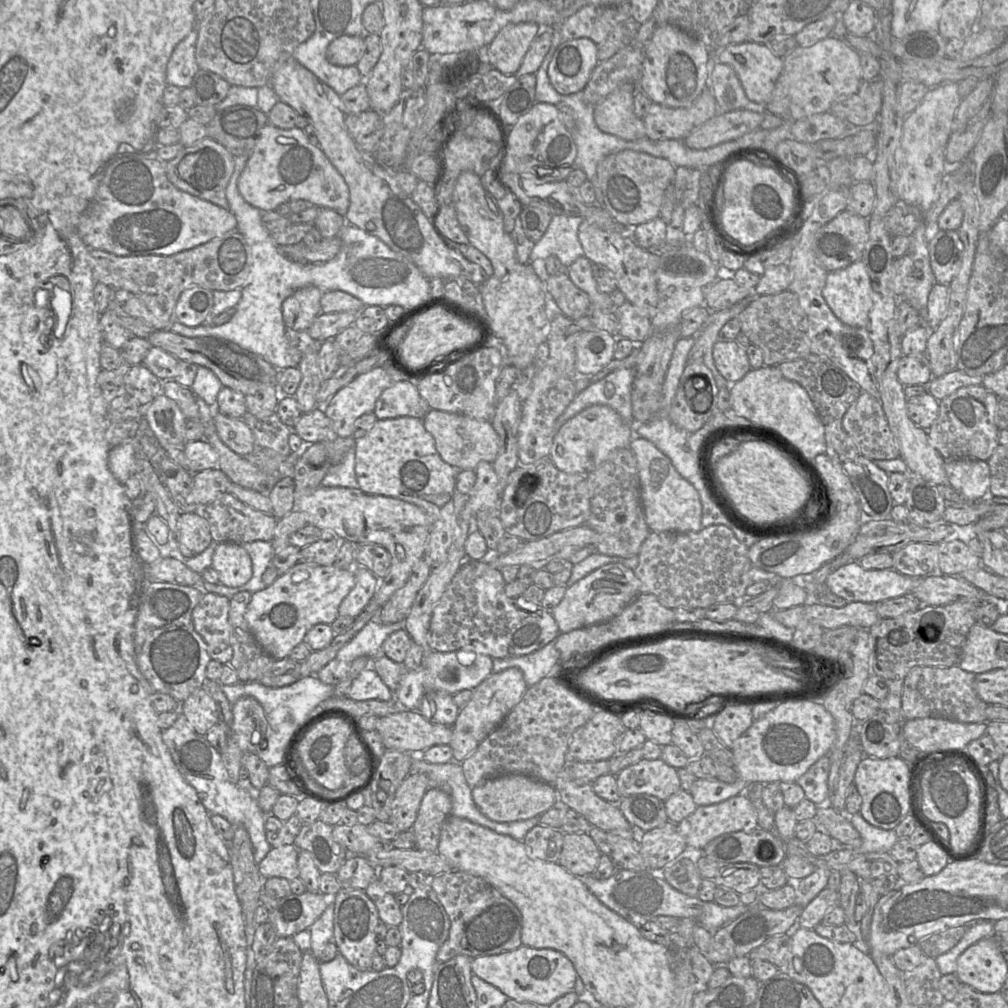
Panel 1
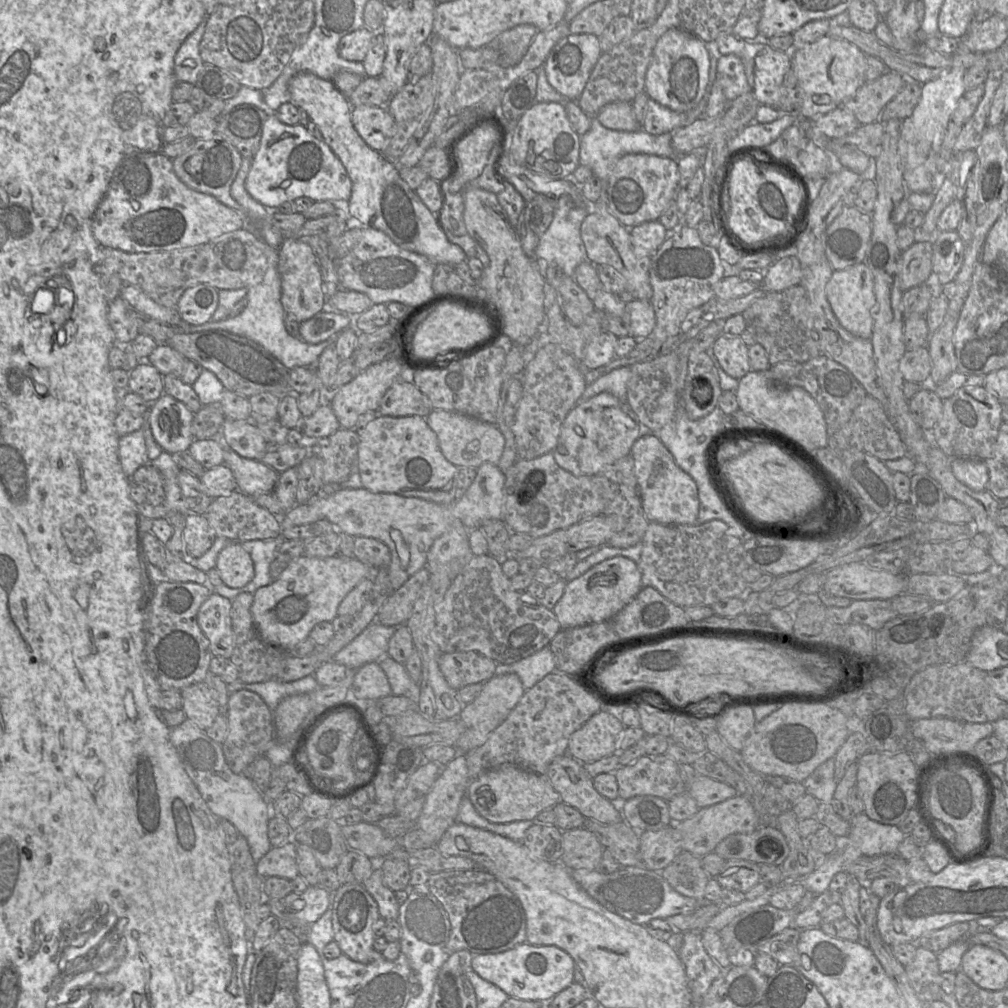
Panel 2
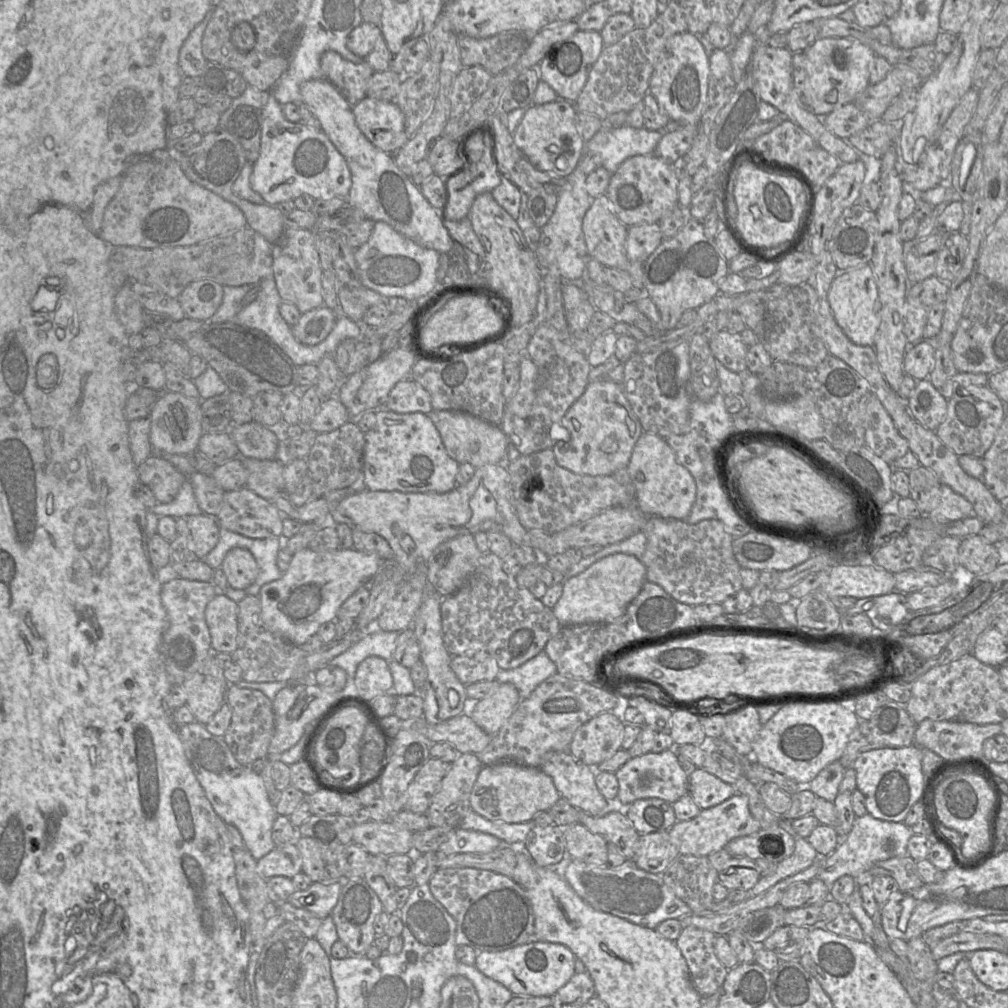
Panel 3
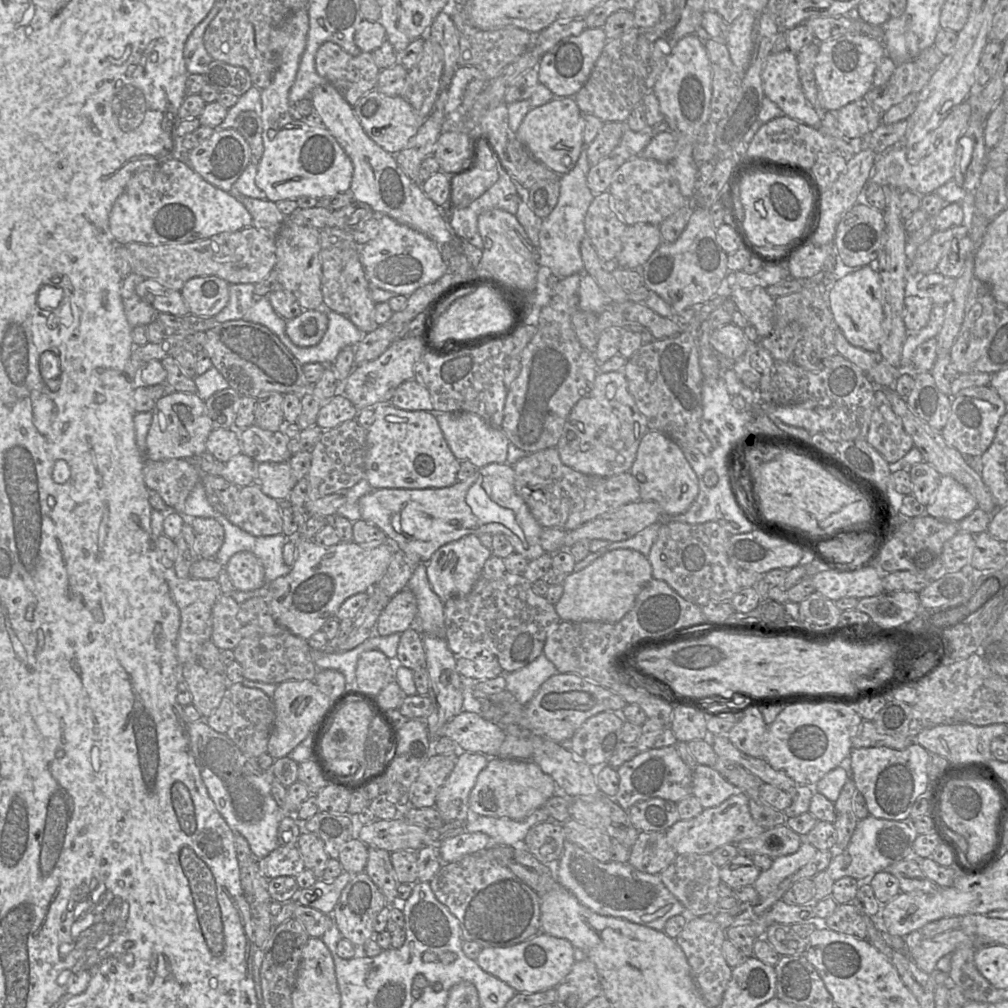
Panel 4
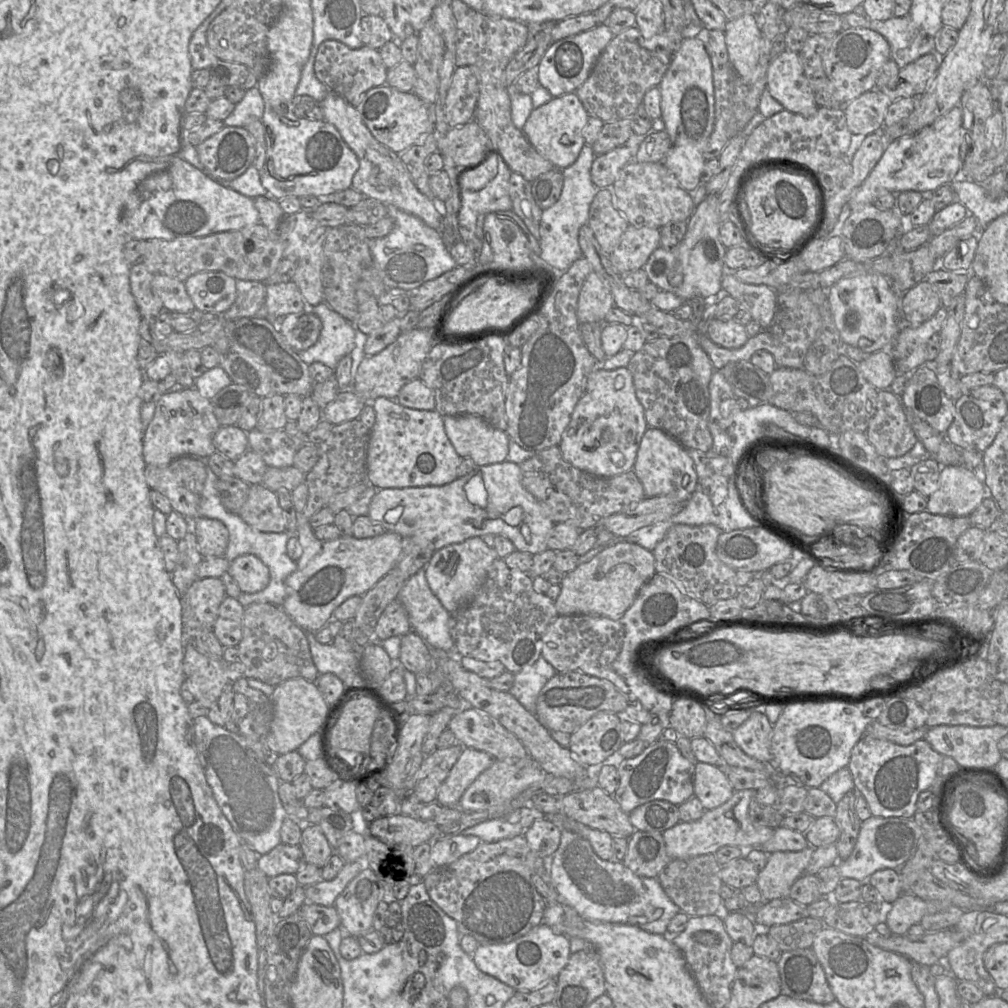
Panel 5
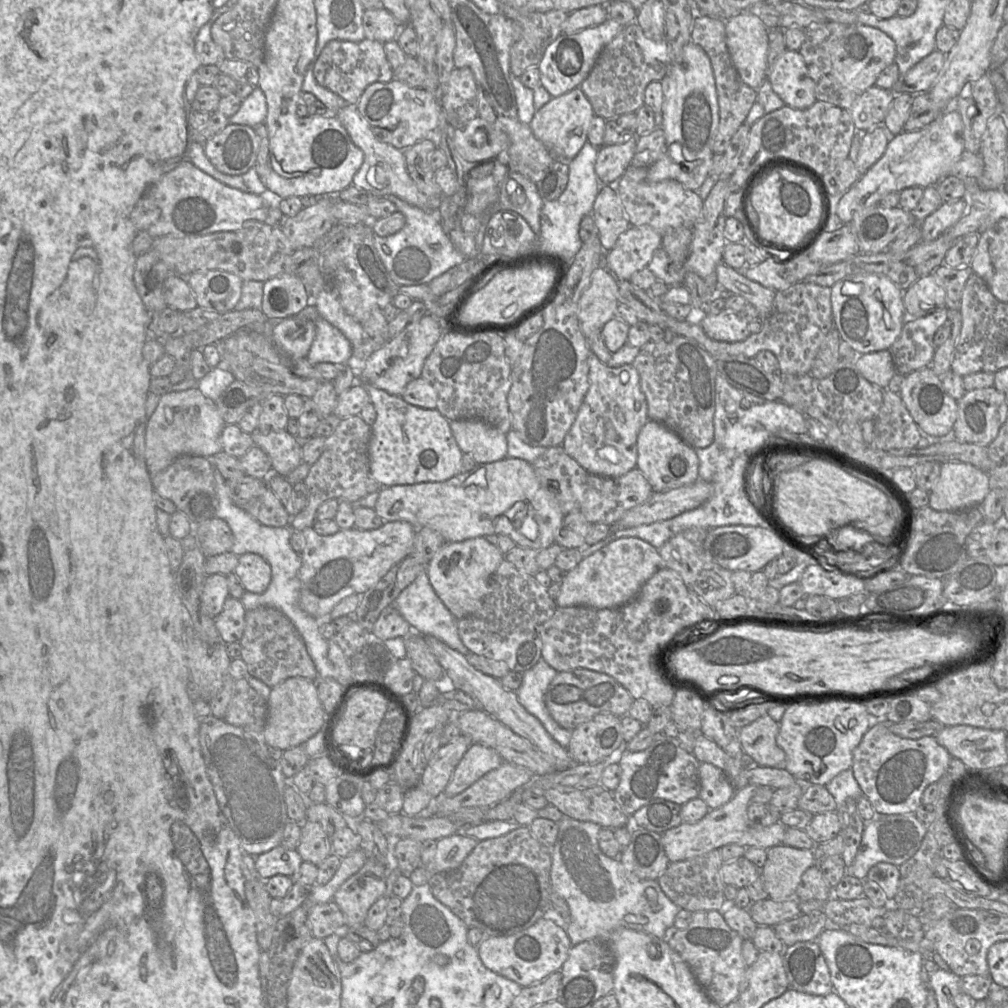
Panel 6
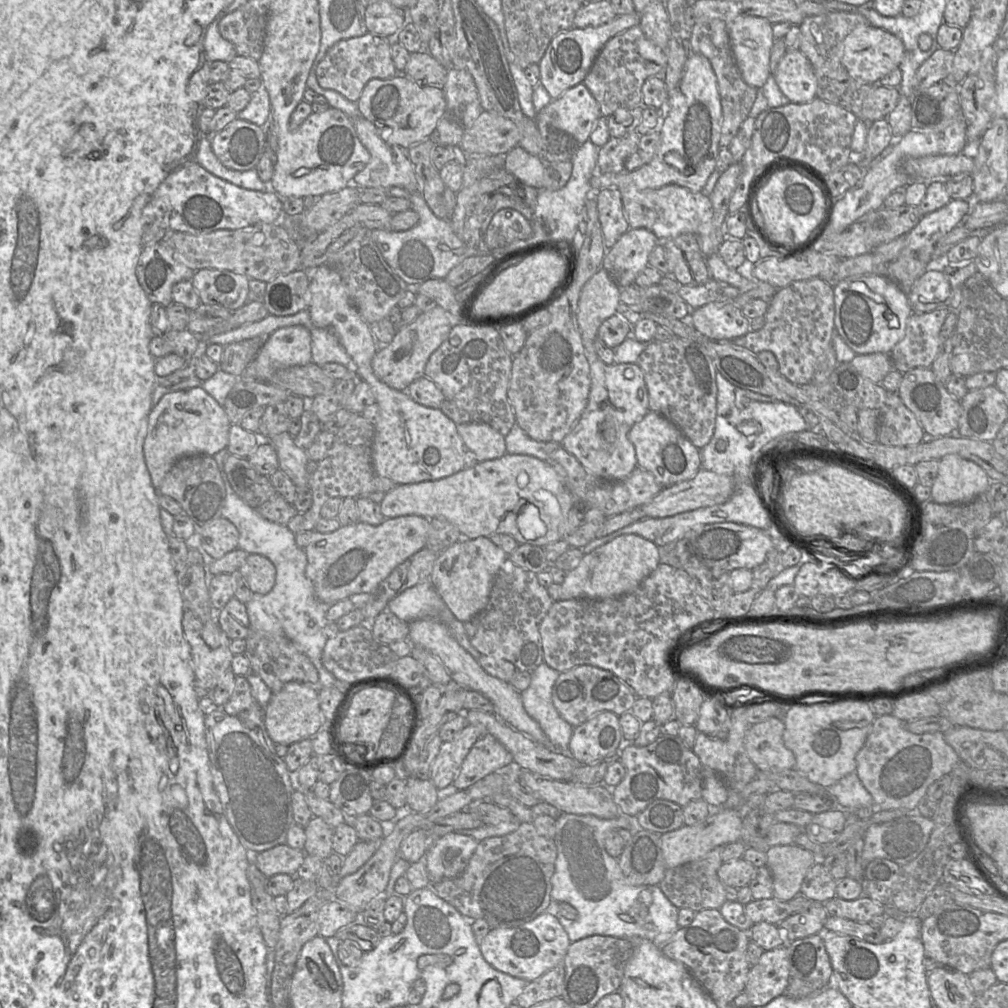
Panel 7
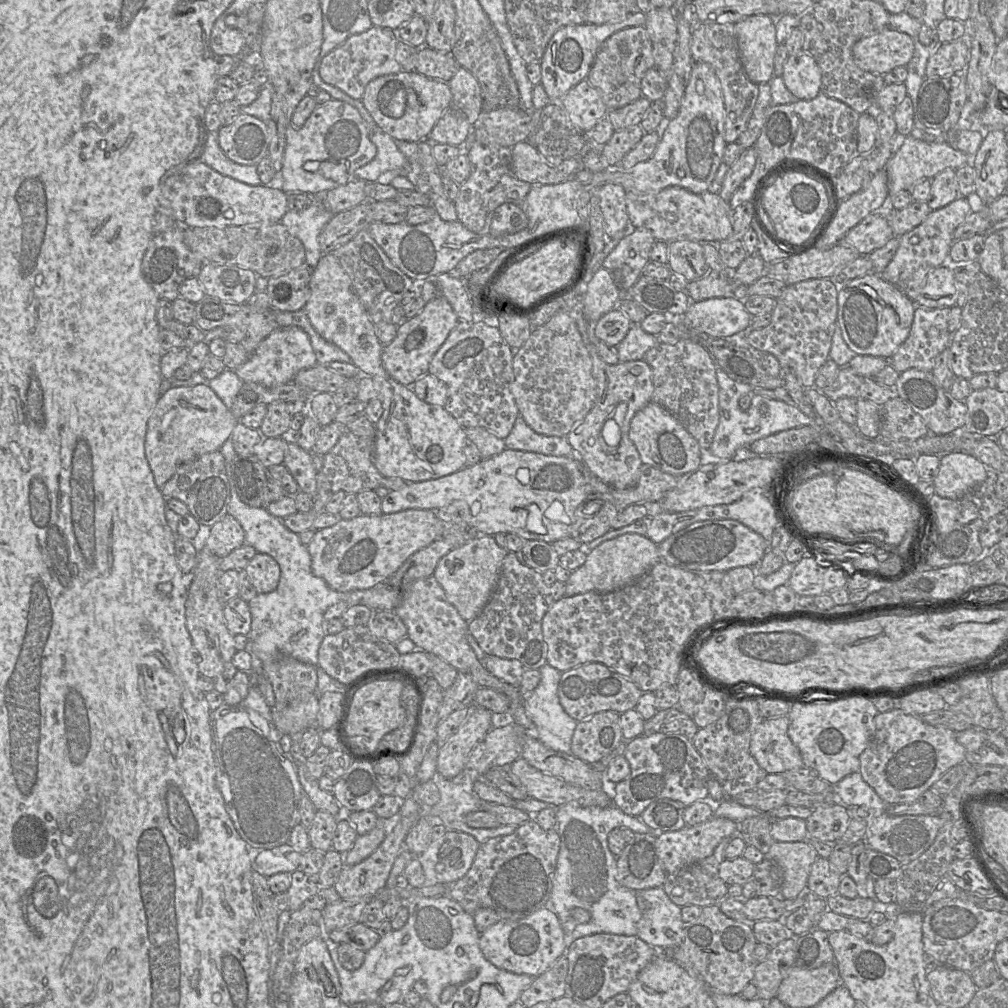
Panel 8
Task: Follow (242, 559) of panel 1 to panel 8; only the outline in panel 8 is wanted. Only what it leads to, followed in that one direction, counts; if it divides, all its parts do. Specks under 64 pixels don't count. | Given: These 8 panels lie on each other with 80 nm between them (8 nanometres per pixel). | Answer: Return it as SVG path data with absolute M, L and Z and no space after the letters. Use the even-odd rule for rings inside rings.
M257 552L244 568L246 577L258 594L274 591L280 581L280 566L270 555Z

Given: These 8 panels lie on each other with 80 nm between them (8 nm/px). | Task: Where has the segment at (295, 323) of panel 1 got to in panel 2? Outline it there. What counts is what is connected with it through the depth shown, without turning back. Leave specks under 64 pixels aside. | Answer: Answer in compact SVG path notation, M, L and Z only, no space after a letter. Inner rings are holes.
M285 237L278 248L278 257L278 272L281 278L281 303L284 312L293 315L301 323L325 309L326 290L320 265L312 248L299 239Z

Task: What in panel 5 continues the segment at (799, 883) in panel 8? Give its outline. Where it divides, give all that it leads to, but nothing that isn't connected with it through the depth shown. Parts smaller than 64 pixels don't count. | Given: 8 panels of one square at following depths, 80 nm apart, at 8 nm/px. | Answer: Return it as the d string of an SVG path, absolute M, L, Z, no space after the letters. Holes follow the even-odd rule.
M808 845L801 851L778 851L768 855L767 864L759 871L756 881L763 902L789 897L791 886L804 875L814 849Z

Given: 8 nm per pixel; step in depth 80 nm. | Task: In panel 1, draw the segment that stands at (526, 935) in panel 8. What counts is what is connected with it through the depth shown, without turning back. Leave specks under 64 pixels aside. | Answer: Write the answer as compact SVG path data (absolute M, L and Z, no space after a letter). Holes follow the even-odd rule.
M521 945L500 954L478 956L472 959L472 973L498 988L510 999L547 1007L557 998L574 991L578 976L573 963L563 953L551 949L536 949Z

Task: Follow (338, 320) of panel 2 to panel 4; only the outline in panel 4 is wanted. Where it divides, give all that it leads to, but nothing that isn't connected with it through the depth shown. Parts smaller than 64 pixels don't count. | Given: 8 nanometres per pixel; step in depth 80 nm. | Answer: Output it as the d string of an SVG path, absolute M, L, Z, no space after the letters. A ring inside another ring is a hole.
M303 310L302 313L286 321L286 334L300 347L317 345L327 330L328 317L323 310Z

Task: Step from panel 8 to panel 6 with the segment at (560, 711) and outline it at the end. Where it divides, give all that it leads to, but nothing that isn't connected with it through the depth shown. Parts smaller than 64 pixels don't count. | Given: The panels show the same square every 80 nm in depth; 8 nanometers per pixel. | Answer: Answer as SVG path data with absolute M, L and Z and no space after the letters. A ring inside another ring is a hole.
M540 658L531 669L523 672L522 684L515 692L519 703L542 723L555 741L567 748L572 731L562 728L551 717L545 704L545 694L557 673L543 658Z

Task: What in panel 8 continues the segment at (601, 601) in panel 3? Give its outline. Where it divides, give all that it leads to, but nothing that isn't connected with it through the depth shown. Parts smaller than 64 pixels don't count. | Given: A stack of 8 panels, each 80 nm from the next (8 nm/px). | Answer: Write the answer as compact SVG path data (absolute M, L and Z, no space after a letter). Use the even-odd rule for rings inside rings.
M627 533L607 540L592 550L585 563L571 573L565 582L565 596L620 590L641 578L659 561L658 545L640 534Z

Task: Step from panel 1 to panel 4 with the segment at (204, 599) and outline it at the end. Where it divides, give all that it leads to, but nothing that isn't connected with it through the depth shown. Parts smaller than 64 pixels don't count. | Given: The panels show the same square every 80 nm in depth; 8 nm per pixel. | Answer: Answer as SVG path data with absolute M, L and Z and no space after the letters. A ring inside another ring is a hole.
M222 594L212 608L211 640L220 650L233 650L241 640L238 619L240 604L229 595Z

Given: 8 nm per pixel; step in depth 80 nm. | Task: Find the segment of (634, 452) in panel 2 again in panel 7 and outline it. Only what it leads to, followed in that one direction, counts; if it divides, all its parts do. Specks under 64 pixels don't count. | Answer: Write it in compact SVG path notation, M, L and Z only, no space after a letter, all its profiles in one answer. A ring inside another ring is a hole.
M649 411L628 433L636 451L637 465L650 472L662 488L693 478L701 469L700 450L663 415Z

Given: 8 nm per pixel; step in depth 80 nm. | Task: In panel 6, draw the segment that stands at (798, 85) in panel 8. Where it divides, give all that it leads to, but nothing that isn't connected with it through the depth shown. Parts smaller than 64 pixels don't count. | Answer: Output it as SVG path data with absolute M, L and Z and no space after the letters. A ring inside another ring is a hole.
M787 49L783 52L768 68L767 79L774 92L791 108L804 110L817 101L815 82L799 51Z

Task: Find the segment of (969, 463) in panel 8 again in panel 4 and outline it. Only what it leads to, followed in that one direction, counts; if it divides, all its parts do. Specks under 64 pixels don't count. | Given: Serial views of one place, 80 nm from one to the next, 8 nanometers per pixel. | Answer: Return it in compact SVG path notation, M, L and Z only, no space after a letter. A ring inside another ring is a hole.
M941 476L925 512L940 520L959 522L977 507L975 498L962 484L951 476Z

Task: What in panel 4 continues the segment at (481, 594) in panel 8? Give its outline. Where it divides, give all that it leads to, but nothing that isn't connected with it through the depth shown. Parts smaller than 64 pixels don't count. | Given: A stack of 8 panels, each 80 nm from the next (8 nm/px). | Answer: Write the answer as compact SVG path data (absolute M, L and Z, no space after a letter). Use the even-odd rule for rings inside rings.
M467 535L437 549L426 563L428 581L445 603L453 597L462 597L471 592L479 579L486 561L492 556L490 549L482 545L476 535Z

